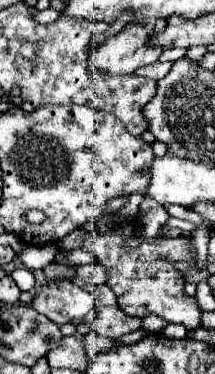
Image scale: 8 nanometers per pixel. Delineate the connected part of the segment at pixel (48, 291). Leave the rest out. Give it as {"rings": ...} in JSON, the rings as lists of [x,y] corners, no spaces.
{"rings":[[[50,281],[36,293],[32,307],[54,323],[82,321],[94,309],[94,301],[88,291],[72,285],[70,281]]]}

